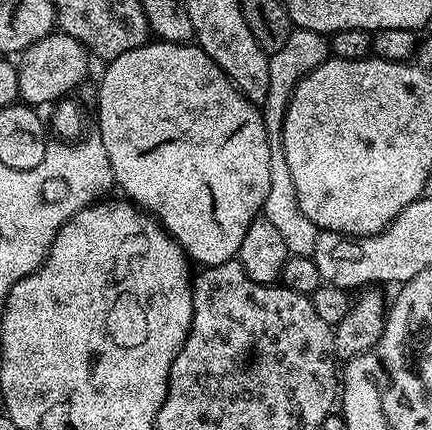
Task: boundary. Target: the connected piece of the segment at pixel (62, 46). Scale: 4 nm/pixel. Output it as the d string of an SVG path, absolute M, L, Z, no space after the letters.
M60 32L43 36L43 40L22 50L16 63L20 101L34 108L41 108L44 102L53 104L72 95L69 93L88 76L89 62L91 63L91 55L83 44L79 44L79 40Z

